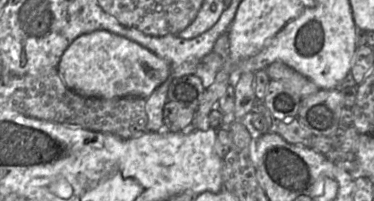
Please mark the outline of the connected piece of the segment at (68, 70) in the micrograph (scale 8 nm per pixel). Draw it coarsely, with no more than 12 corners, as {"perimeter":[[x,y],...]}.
{"perimeter":[[107,30],[77,37],[57,70],[83,97],[146,99],[165,60]]}

